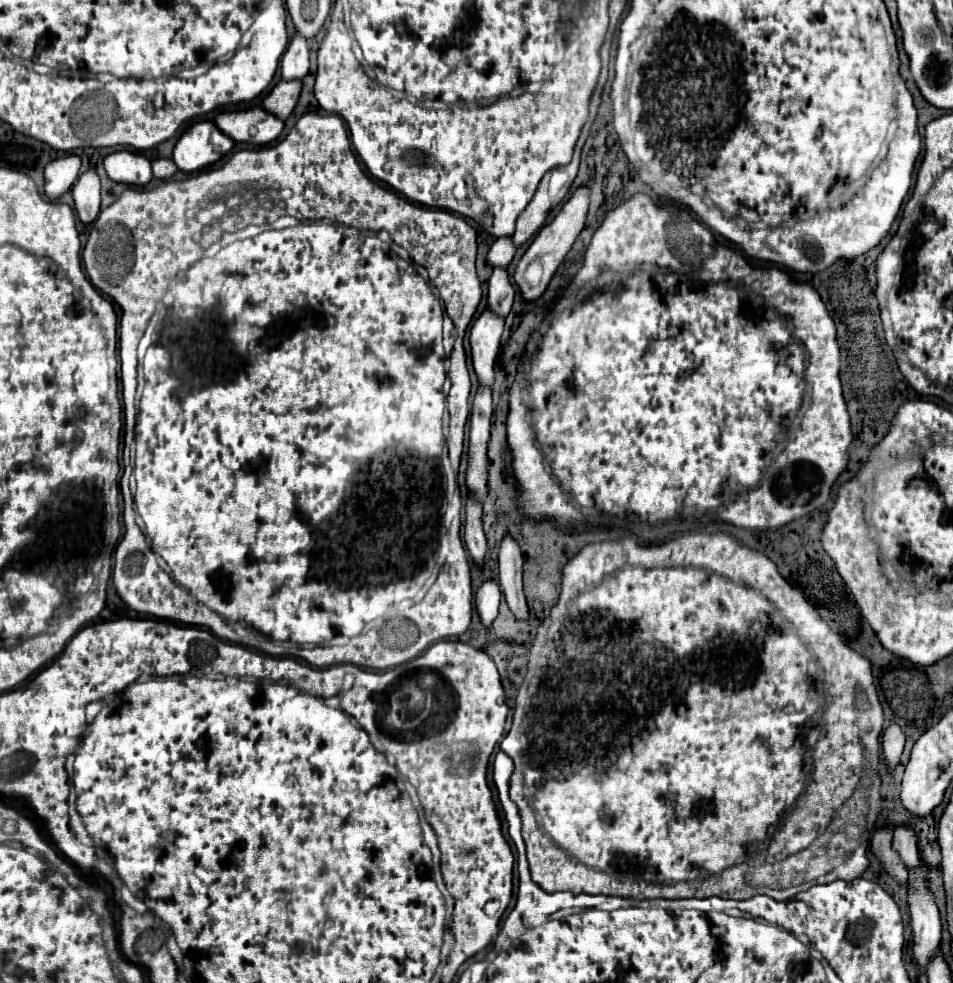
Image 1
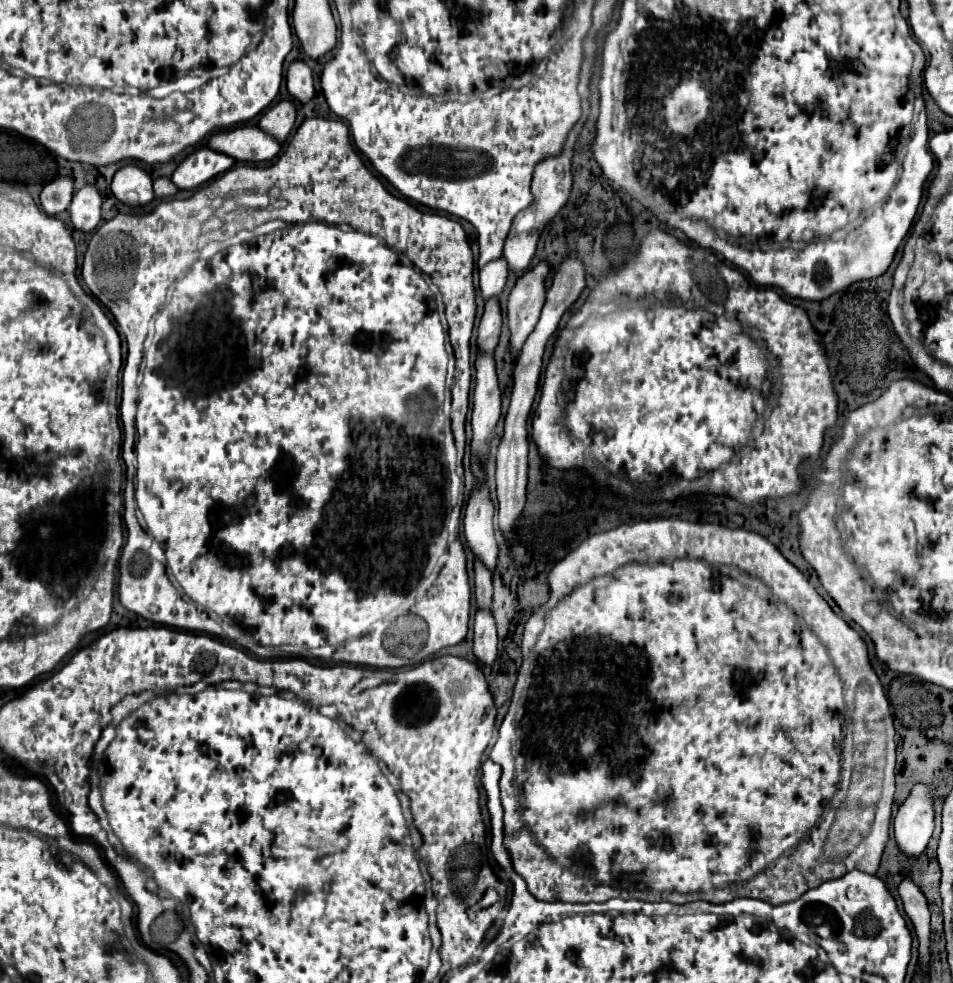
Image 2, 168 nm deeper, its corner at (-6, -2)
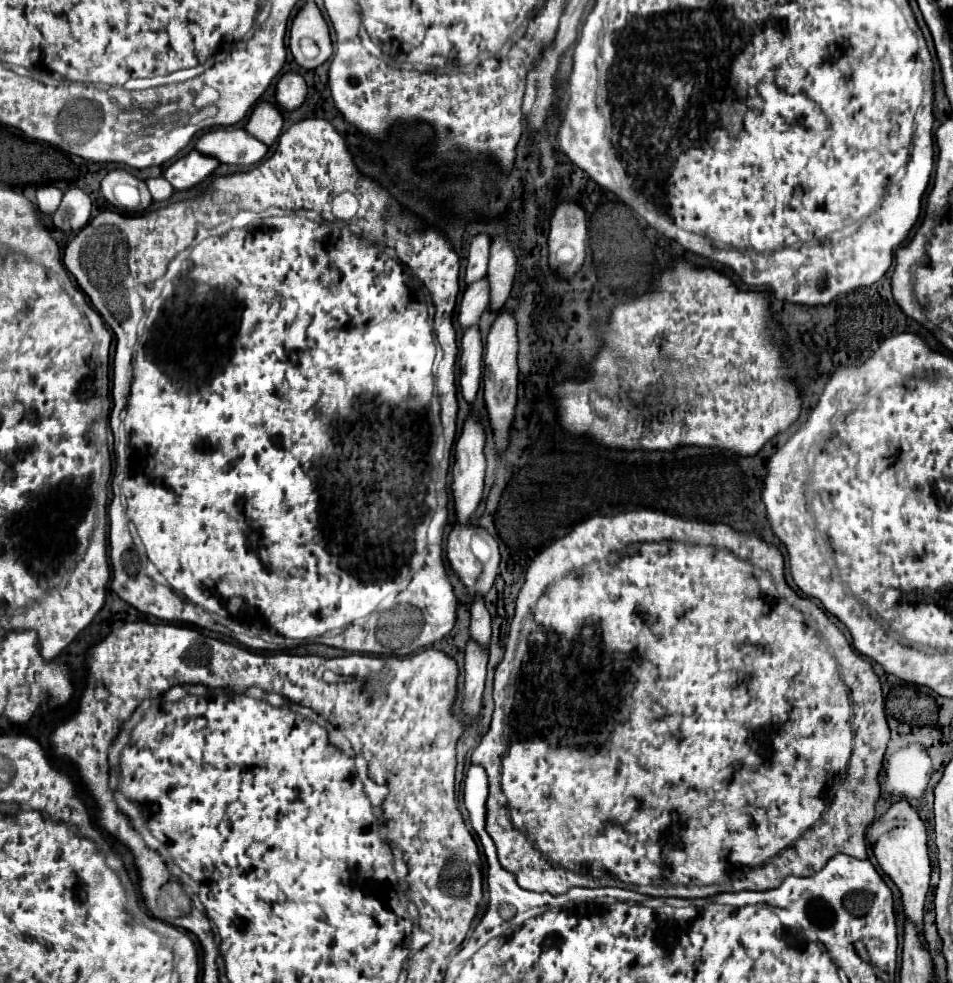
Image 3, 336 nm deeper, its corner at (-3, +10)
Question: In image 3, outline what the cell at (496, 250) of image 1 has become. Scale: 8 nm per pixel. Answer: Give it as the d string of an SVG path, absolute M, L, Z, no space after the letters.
M481 278L473 282L463 294L463 302L459 308L459 324L463 326L463 330L467 326L477 324L479 316L487 306L489 306L489 280Z

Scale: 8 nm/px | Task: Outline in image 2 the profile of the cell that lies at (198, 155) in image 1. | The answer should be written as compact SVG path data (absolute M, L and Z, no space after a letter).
M200 148L192 156L188 156L172 174L172 182L178 190L192 190L214 176L230 170L234 160L230 156L218 154L210 148Z

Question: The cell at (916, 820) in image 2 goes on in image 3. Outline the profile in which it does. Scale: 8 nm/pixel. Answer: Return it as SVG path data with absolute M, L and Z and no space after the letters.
M899 800L891 804L891 808L867 828L867 840L873 846L873 854L877 856L881 870L901 890L905 916L911 918L917 924L917 928L923 928L923 904L925 904L925 894L929 888L929 874L931 874L925 822L919 818L919 814L911 808L907 800Z

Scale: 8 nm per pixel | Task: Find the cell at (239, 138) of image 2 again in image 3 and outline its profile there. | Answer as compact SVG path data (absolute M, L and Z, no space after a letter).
M245 128L209 130L197 140L195 148L207 156L215 156L219 162L237 166L257 164L267 154L267 146L245 132Z

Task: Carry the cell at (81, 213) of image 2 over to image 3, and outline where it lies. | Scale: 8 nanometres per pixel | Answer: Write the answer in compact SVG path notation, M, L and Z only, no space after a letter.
M69 188L59 204L59 208L53 214L53 222L57 228L71 232L71 230L81 230L89 218L91 218L91 208L93 200L83 188Z

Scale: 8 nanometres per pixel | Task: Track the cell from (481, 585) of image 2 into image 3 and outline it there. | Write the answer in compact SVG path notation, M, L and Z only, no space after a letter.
M475 596L471 604L471 638L481 644L489 644L491 638L491 616L485 608L483 596Z

